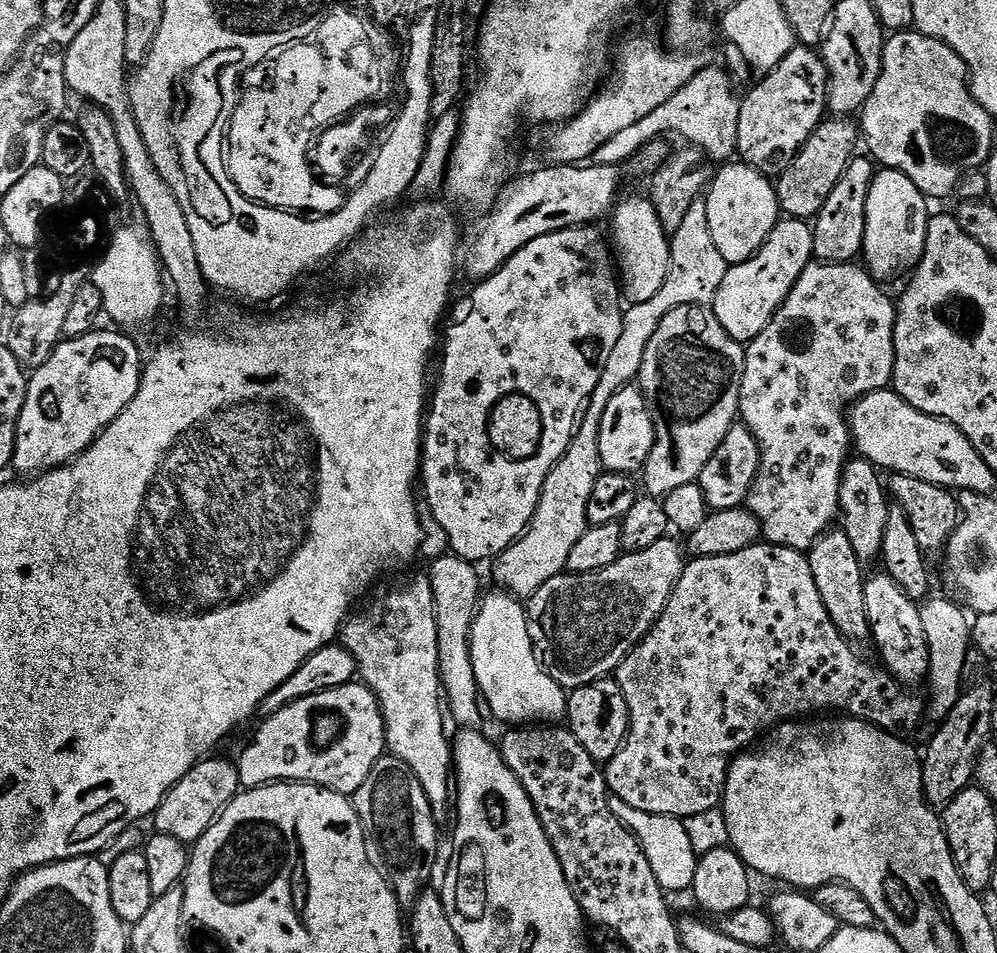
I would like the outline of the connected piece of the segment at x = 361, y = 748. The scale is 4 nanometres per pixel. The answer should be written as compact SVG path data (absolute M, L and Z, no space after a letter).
M363 682L310 694L306 698L290 702L272 716L264 716L261 721L260 729L253 734L252 741L245 746L244 753L238 759L240 786L244 790L263 788L266 784L277 782L295 782L317 784L320 788L328 788L352 798L362 782L370 778L370 770L374 770L374 766L386 752L384 715L376 701L376 695Z

